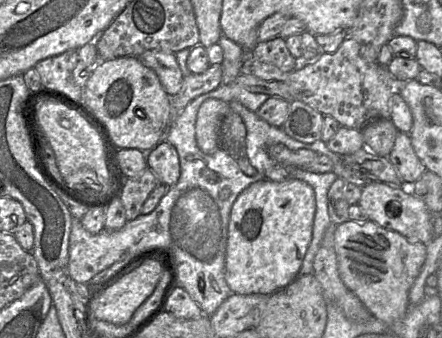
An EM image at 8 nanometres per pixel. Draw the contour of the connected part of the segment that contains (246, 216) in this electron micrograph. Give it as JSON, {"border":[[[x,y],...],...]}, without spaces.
{"border":[[[291,177],[284,182],[264,179],[245,189],[234,203],[228,226],[225,279],[235,294],[272,295],[289,286],[298,276],[313,237],[316,197],[306,182]]]}

